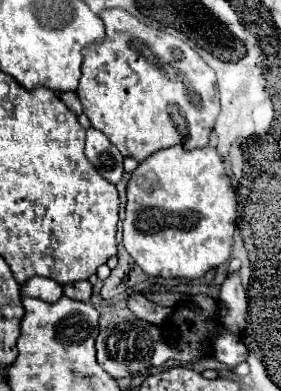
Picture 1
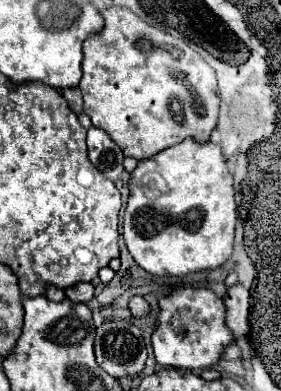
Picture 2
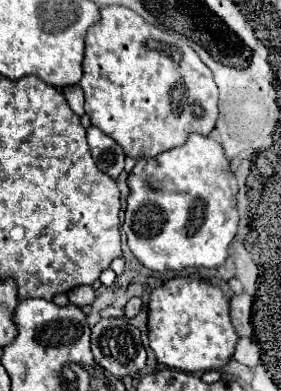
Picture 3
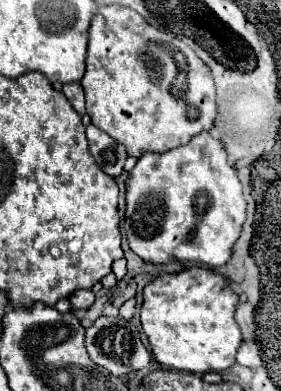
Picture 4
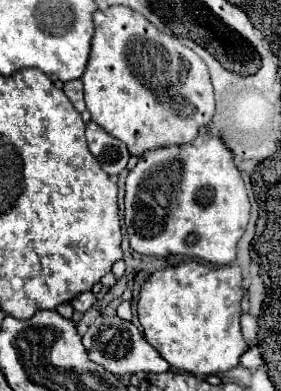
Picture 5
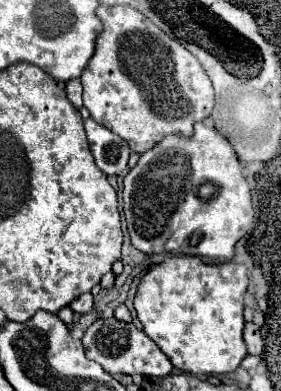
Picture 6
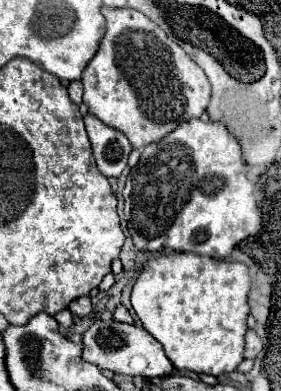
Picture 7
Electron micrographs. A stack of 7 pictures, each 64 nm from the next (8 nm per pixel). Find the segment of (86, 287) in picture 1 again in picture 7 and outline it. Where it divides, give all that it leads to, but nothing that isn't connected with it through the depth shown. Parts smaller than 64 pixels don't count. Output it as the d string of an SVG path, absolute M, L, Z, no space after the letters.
M80 296L76 300L70 302L68 310L78 316L78 318L84 318L84 316L90 316L92 314L92 304L90 304L90 296Z

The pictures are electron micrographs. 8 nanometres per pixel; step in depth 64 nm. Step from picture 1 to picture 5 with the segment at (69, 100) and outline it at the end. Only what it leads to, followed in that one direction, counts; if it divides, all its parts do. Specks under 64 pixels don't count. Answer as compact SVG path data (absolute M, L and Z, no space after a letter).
M72 80L64 84L64 92L70 98L70 102L74 104L74 108L78 112L84 112L84 96L82 96L82 82L80 80Z

